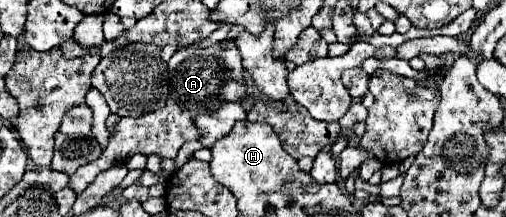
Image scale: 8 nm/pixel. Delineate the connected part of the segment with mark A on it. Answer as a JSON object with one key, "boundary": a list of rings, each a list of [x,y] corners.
{"boundary":[[[230,41],[226,49],[222,47],[222,43],[216,43],[206,49],[200,49],[196,45],[182,47],[168,61],[168,73],[170,73],[170,99],[166,107],[138,119],[120,119],[120,123],[116,125],[116,133],[112,133],[104,153],[96,161],[80,167],[74,175],[68,177],[68,187],[76,195],[80,195],[96,179],[100,171],[120,165],[122,161],[128,161],[136,153],[144,153],[144,155],[156,153],[160,157],[174,159],[178,155],[178,149],[186,141],[200,139],[198,129],[194,127],[196,115],[212,111],[214,107],[218,107],[220,99],[240,101],[242,97],[246,97],[246,87],[242,83],[244,69],[234,41]]]}

